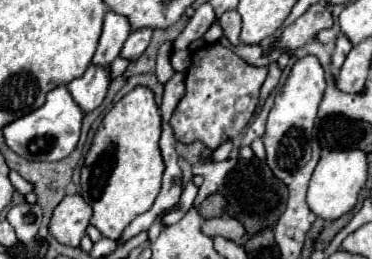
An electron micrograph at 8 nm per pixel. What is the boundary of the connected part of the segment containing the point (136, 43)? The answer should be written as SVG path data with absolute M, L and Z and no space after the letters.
M149 27L135 29L135 31L129 35L129 39L125 41L123 51L121 51L121 57L129 59L129 61L135 61L135 59L147 49L147 45L149 45L149 41L151 41L151 33L153 33L153 31L151 31Z

